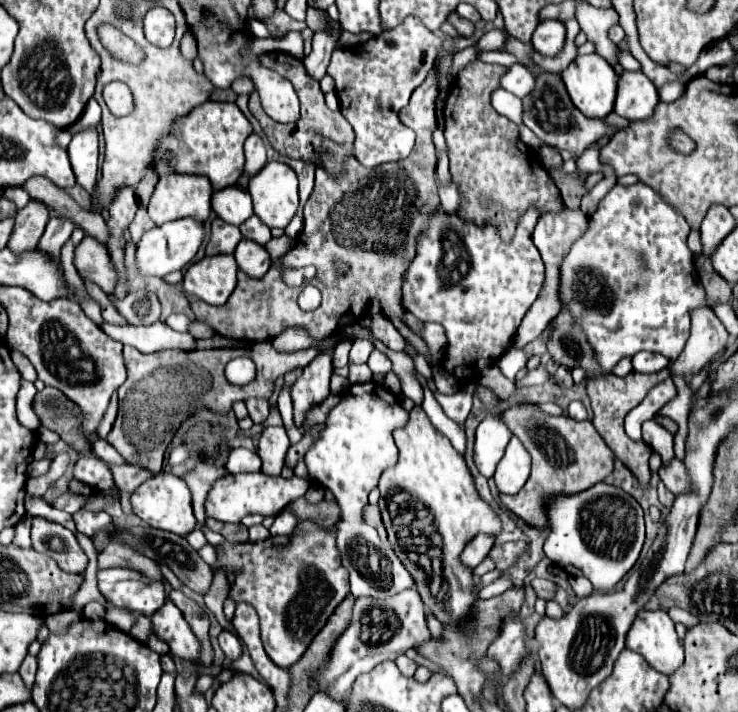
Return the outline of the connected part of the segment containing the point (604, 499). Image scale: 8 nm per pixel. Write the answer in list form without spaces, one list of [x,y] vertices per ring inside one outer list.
[[[597,483],[595,487],[583,491],[583,495],[551,499],[547,507],[551,533],[545,541],[545,555],[555,567],[561,567],[571,577],[577,577],[579,571],[593,583],[595,591],[611,591],[635,565],[641,553],[645,541],[641,505],[619,487]]]

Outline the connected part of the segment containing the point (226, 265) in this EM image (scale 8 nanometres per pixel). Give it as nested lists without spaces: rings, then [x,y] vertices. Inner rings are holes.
[[[233,255],[203,257],[193,263],[183,277],[185,295],[199,297],[209,305],[227,303],[237,283],[237,263]]]

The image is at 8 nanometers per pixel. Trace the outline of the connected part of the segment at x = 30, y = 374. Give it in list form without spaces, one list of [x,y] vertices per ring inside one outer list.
[[[13,351],[13,353],[11,353],[11,359],[13,359],[13,363],[15,363],[15,367],[19,369],[19,373],[21,373],[23,379],[27,379],[27,381],[35,381],[35,379],[37,379],[37,373],[35,373],[31,361],[29,361],[23,353]]]

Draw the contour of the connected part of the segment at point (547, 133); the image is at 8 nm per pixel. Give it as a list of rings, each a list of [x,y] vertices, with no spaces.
[[[541,71],[541,73],[535,77],[535,87],[533,87],[533,91],[523,97],[523,123],[541,139],[541,143],[551,145],[551,147],[557,147],[559,151],[569,149],[569,151],[573,151],[573,153],[577,153],[577,155],[581,155],[587,147],[591,147],[601,135],[615,131],[615,129],[609,129],[609,127],[605,125],[605,121],[601,121],[601,119],[587,119],[587,117],[571,103],[569,93],[567,93],[567,89],[563,87],[561,75],[559,75],[559,73],[545,73],[545,71]]]

